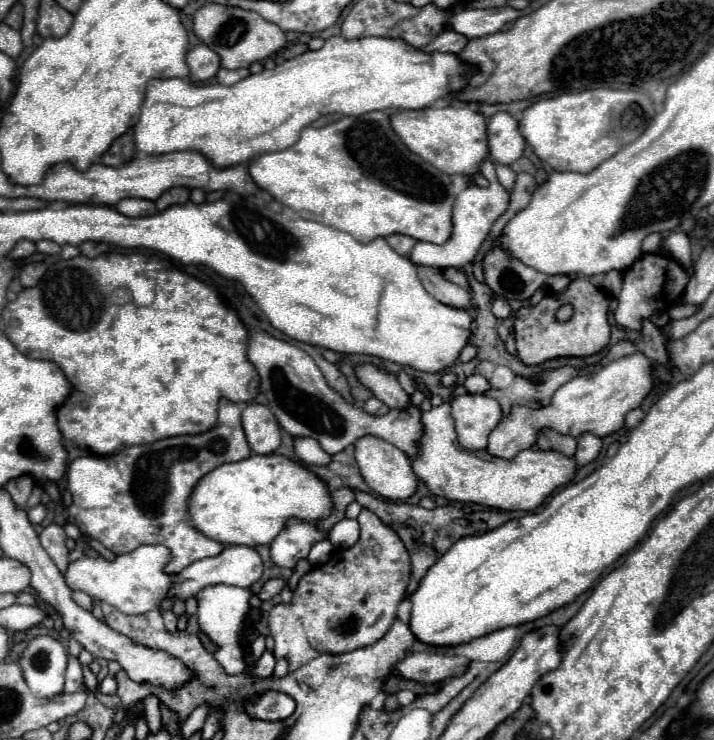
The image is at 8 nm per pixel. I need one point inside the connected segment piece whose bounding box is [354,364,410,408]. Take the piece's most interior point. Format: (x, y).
(382, 384)

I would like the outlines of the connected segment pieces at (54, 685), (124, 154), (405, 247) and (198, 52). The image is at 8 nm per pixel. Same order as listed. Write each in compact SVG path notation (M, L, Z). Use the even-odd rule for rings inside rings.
M48 634L32 638L18 656L16 664L20 666L24 680L36 698L52 698L62 694L68 654L60 640Z
M124 134L124 136L120 136L118 140L114 140L114 144L112 144L112 146L108 148L108 152L100 158L100 162L106 164L106 166L120 166L120 164L124 164L126 160L130 160L132 150L134 150L132 136L130 136L130 134Z
M390 234L386 240L388 240L388 244L390 244L398 254L402 254L402 256L408 256L410 250L412 250L412 246L416 244L414 238L404 236L404 234Z
M198 44L192 48L186 56L186 62L190 66L190 80L192 82L206 82L212 76L216 76L220 68L220 56L210 50L206 44Z

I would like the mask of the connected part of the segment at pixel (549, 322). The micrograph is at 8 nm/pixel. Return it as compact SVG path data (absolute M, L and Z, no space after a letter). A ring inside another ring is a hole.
M572 278L562 294L546 294L536 306L518 308L514 332L516 332L516 350L524 364L542 364L544 360L558 356L596 354L610 342L608 296L588 280ZM564 304L570 304L574 308L574 314L566 322L556 318L556 310Z

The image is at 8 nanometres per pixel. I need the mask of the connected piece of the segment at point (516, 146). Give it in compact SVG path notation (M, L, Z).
M498 112L488 120L488 152L490 158L498 164L512 164L522 156L524 138L518 130L516 118L506 112Z

